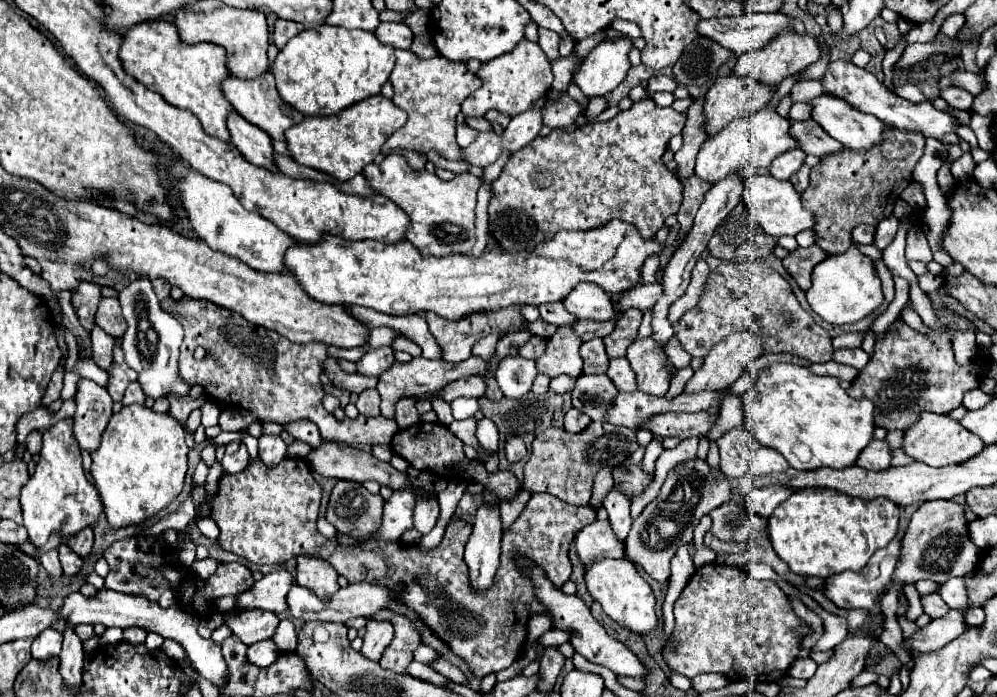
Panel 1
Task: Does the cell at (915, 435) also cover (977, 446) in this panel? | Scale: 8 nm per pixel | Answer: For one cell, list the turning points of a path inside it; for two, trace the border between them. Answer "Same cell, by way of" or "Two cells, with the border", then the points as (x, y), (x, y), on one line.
Same cell, by way of (919, 431)

